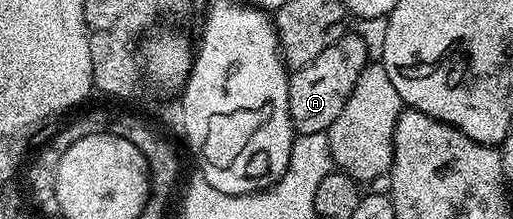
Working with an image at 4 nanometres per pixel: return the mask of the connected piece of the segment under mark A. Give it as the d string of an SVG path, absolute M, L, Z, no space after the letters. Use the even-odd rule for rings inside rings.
M347 31L338 41L331 43L331 47L327 47L327 51L323 51L323 55L311 59L311 63L307 63L301 69L292 70L289 79L289 114L293 120L294 130L298 134L324 133L329 130L335 123L335 119L339 119L339 115L355 87L355 79L359 79L363 67L370 64L370 61L369 48L363 43L363 39L356 31Z

